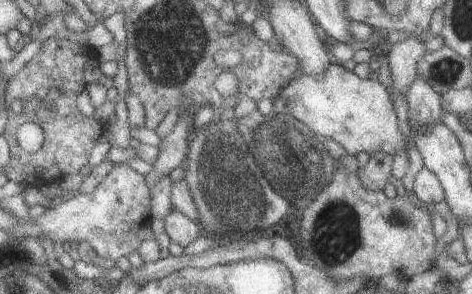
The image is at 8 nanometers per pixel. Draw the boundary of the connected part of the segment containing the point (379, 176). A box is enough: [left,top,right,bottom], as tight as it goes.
[360,150,394,191]

